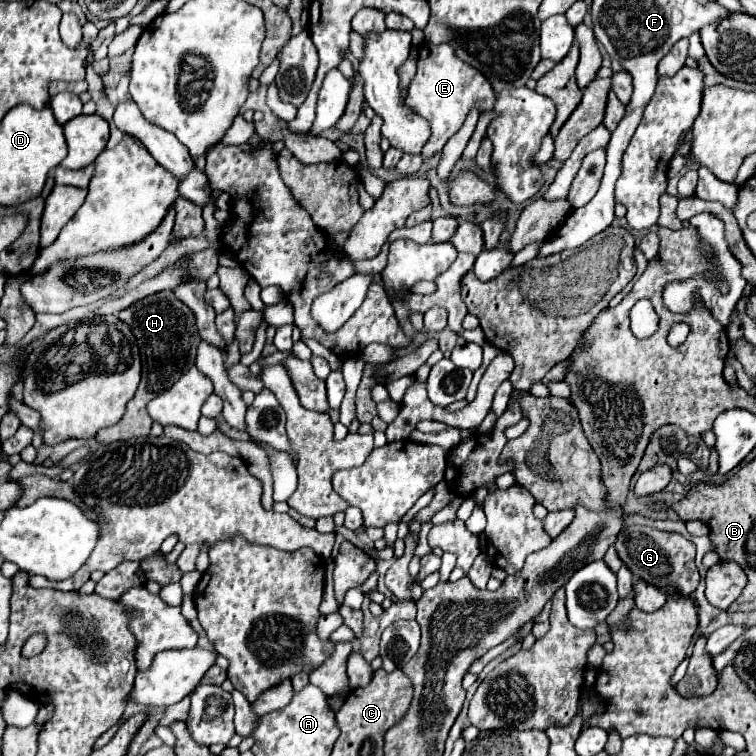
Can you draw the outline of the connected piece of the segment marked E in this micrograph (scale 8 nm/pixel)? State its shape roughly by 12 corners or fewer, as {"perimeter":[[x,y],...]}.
{"perimeter":[[447,44],[419,52],[407,104],[431,124],[431,158],[471,108],[491,110],[485,76]]}

